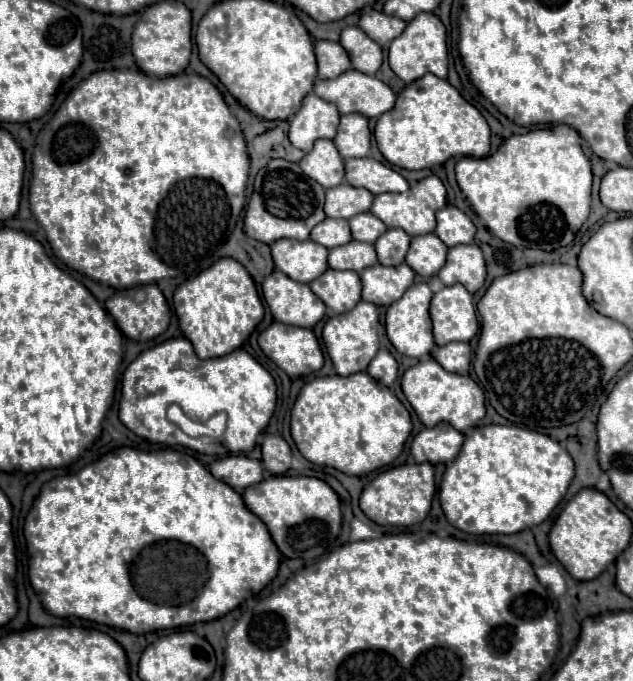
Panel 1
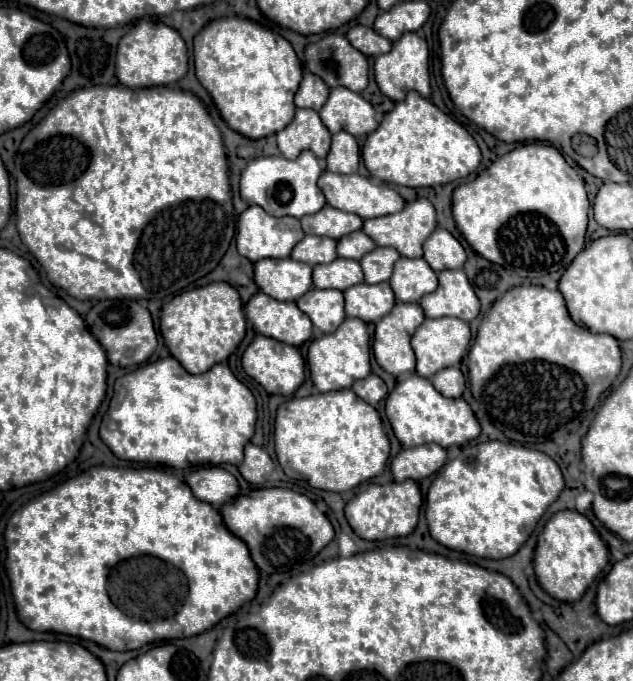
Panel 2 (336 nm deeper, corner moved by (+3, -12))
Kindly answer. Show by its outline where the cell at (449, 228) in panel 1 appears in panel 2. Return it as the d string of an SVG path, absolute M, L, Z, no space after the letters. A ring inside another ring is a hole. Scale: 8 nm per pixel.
M437 228L423 244L423 258L427 264L441 272L445 268L461 268L465 264L465 250L463 246L443 228Z

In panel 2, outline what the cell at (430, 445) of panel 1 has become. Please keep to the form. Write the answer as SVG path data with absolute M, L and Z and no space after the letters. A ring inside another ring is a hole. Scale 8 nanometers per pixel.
M423 444L415 448L403 448L393 460L391 460L391 474L395 482L403 482L407 478L419 482L437 470L447 462L447 452L439 444Z

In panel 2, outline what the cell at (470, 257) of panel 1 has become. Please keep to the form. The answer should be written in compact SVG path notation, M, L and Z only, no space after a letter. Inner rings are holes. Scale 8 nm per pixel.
M441 270L439 288L419 300L427 318L455 316L471 322L479 316L479 298L475 296L463 270Z

